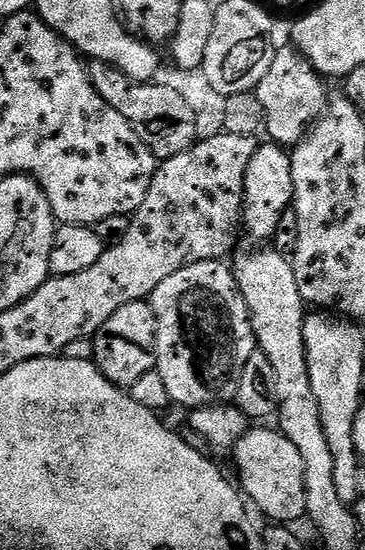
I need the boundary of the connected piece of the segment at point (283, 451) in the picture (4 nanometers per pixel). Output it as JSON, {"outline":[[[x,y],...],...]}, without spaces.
{"outline":[[[249,428],[234,450],[239,488],[249,502],[252,501],[272,523],[292,523],[306,514],[306,471],[302,471],[302,455],[279,428]]]}

